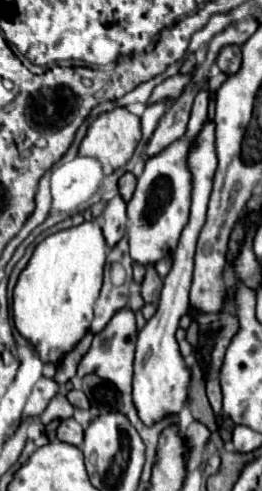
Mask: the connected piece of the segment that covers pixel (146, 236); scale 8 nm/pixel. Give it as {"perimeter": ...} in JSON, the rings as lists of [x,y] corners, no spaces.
{"perimeter":[[[201,88],[195,96],[191,120],[187,126],[185,138],[173,142],[169,148],[165,148],[161,154],[149,158],[145,162],[145,170],[137,180],[137,188],[133,198],[127,202],[127,236],[129,236],[129,250],[131,258],[141,264],[155,264],[163,256],[173,254],[179,234],[183,226],[189,220],[189,206],[191,206],[191,174],[187,170],[185,158],[191,146],[191,140],[201,130],[201,124],[207,118],[207,106],[209,106],[209,90]]]}

